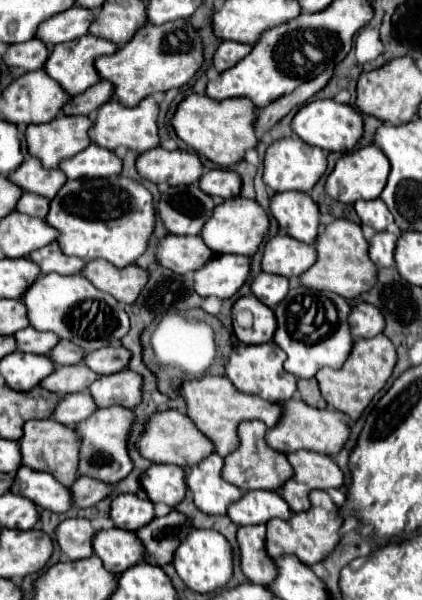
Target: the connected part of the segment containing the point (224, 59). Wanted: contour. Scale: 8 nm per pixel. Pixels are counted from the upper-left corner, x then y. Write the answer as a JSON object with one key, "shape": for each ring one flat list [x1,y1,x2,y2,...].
{"shape":[[222,42,220,48,214,54,214,66,216,70,224,72,228,68,232,68,238,60,242,60,244,56,248,56,248,52,252,50,252,46,248,44,240,44,240,42]]}

